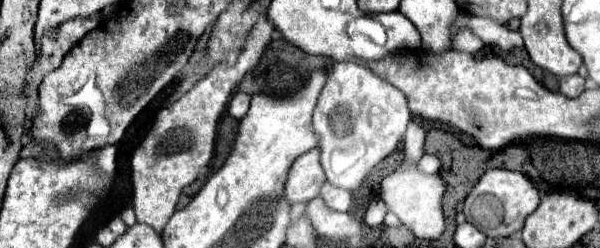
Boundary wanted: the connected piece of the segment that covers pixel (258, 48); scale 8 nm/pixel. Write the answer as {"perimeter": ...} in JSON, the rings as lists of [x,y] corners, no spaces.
{"perimeter":[[[263,16],[249,32],[245,48],[233,66],[213,68],[207,74],[207,78],[199,80],[185,96],[181,96],[177,102],[173,102],[169,108],[163,108],[157,114],[153,128],[137,146],[131,158],[133,210],[137,222],[145,222],[157,232],[165,228],[167,220],[175,212],[181,190],[189,186],[211,160],[217,122],[225,112],[227,102],[231,100],[231,94],[235,92],[239,80],[245,76],[247,70],[251,70],[259,62],[263,50],[271,40],[271,32],[273,32],[273,24]]]}

